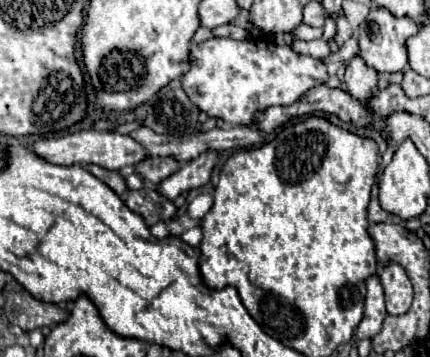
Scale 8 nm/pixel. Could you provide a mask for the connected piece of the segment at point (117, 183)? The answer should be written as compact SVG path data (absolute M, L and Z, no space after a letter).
M88 165L86 167L94 177L98 177L102 183L106 183L116 195L122 195L126 191L126 183L122 179L122 175L118 171L108 171L108 169L102 169L102 167L96 167L96 165Z

